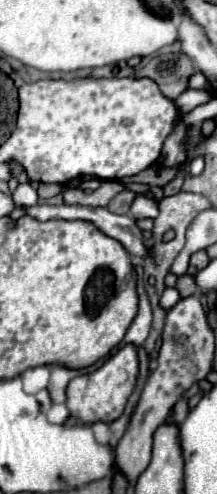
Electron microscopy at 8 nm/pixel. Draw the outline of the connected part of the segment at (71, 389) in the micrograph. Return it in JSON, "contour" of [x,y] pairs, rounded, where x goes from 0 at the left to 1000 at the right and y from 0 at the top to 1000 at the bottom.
{"contour":[[[581,696],[571,704],[553,704],[525,721],[507,721],[452,749],[433,749],[424,757],[378,757],[350,761],[332,769],[332,777],[313,777],[313,810],[304,822],[323,830],[323,838],[341,846],[359,846],[378,858],[424,858],[424,854],[516,854],[535,850],[599,798],[627,785],[627,769],[636,769],[636,709],[618,696]]]}

